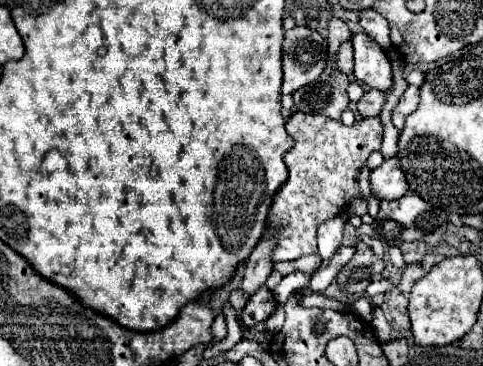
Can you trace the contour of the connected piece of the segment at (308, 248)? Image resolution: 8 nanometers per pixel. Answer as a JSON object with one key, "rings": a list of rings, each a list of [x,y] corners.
{"rings":[[[295,112],[285,120],[285,128],[293,136],[295,146],[285,154],[289,176],[273,196],[267,216],[267,232],[277,232],[273,262],[317,254],[317,226],[339,214],[353,198],[359,196],[355,176],[365,166],[369,154],[381,148],[383,138],[379,118],[363,118],[353,126],[345,126],[339,120],[329,120],[327,116]]]}

